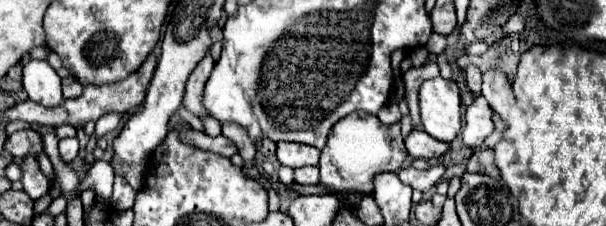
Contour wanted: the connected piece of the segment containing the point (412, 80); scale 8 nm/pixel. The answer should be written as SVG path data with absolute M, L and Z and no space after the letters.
M427 64L425 68L411 68L403 74L403 82L407 88L407 106L411 112L411 120L413 120L413 130L419 130L421 120L419 120L419 98L417 98L417 90L423 84L423 80L439 76L439 68L437 64Z

